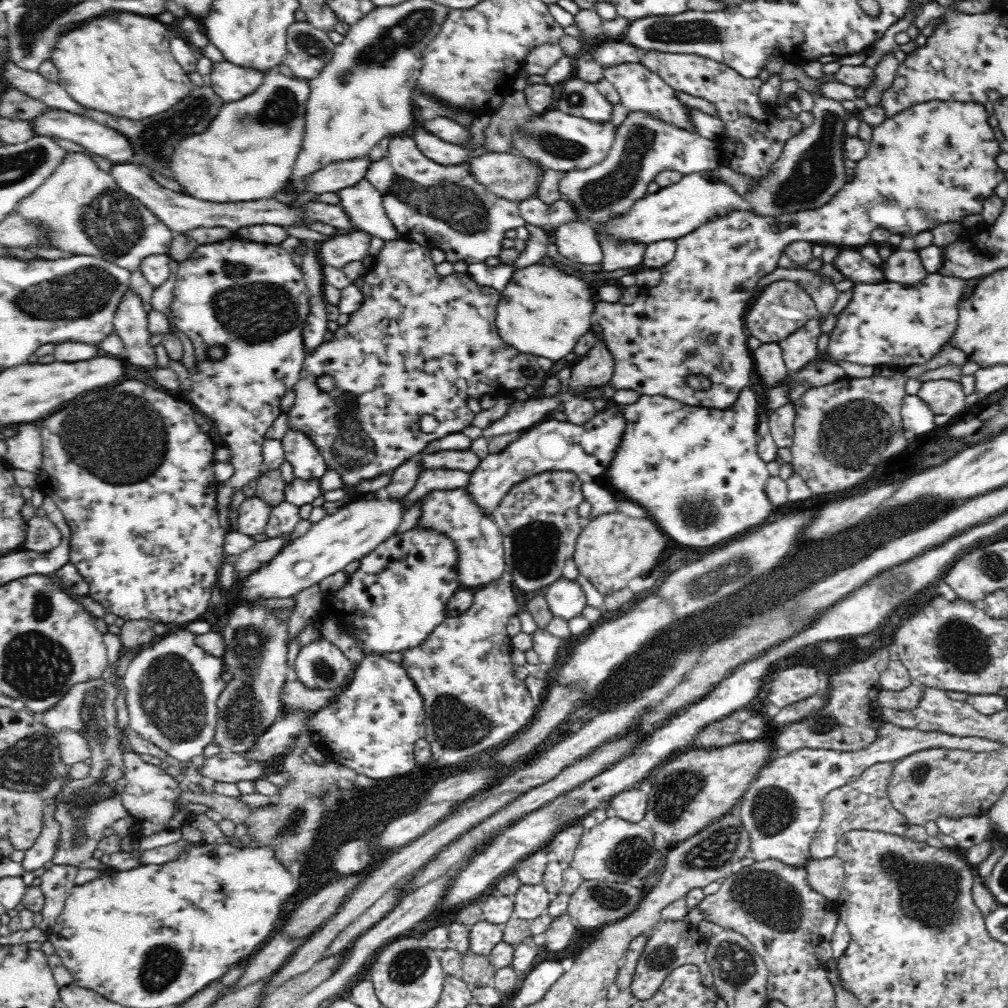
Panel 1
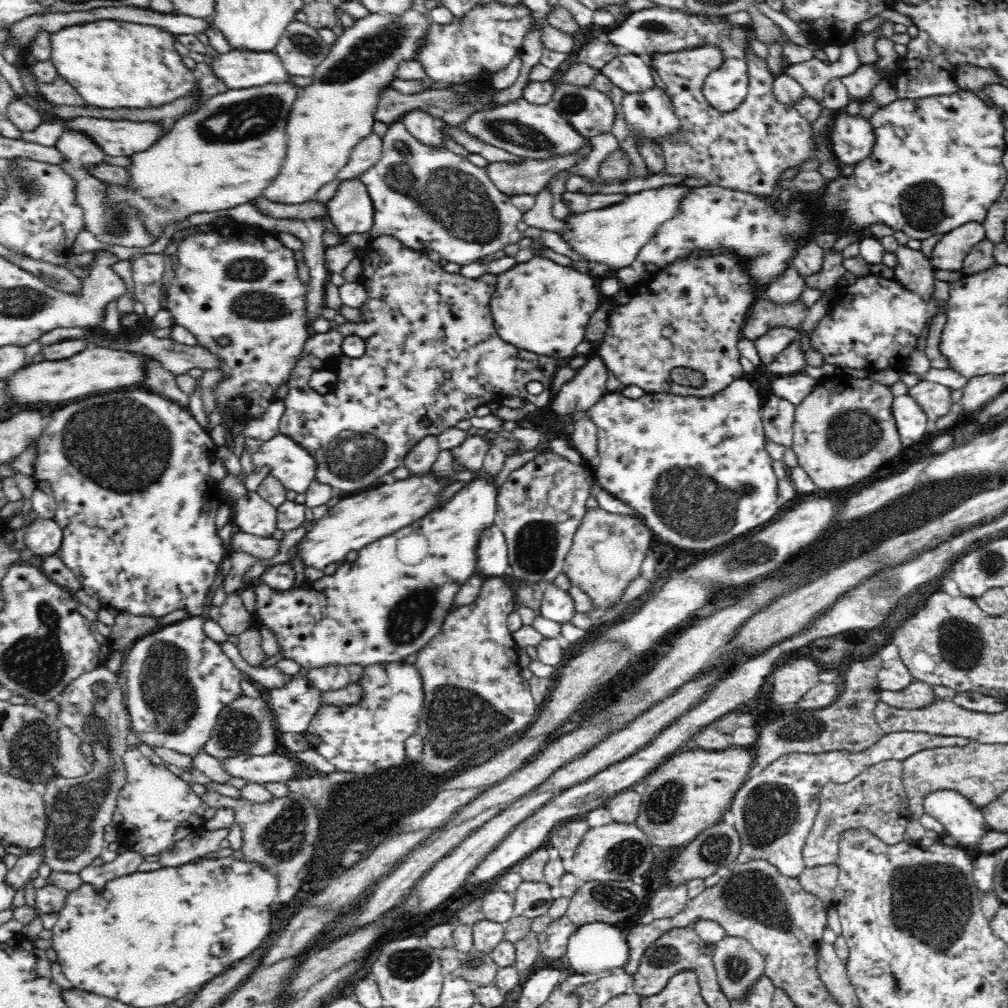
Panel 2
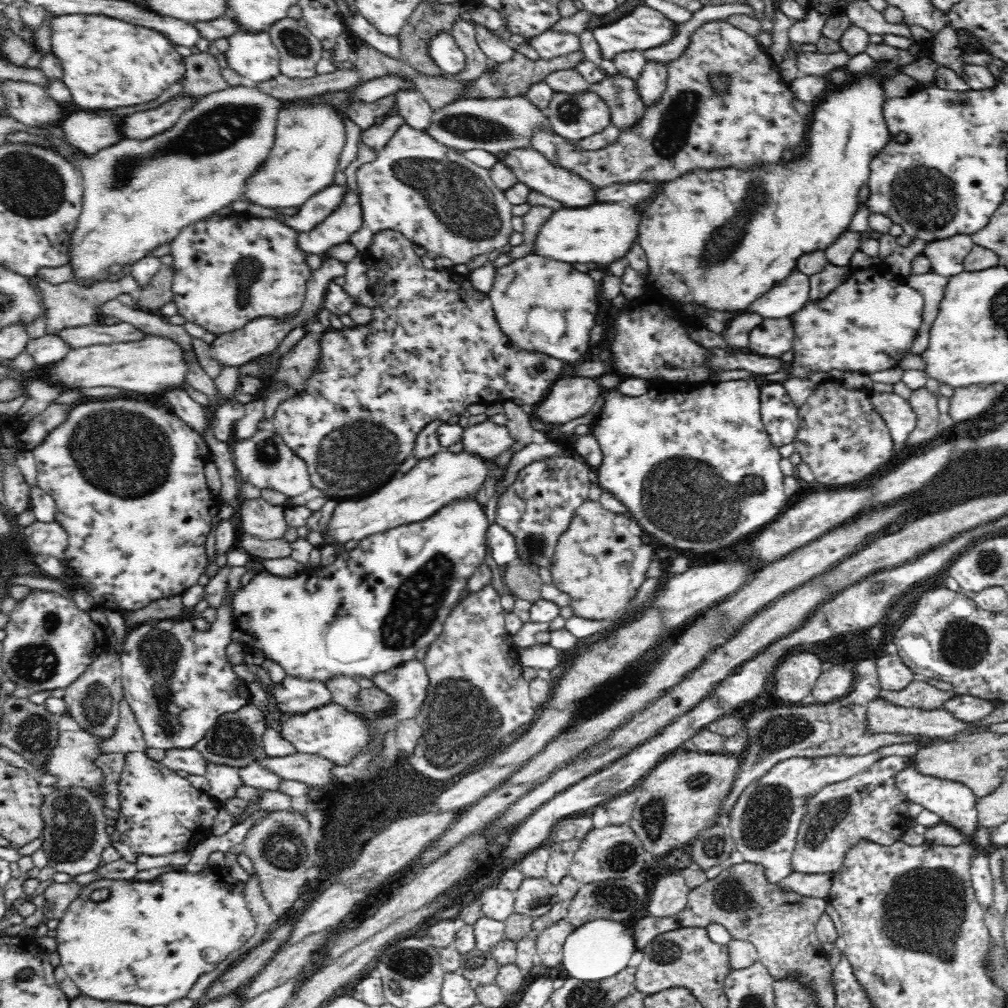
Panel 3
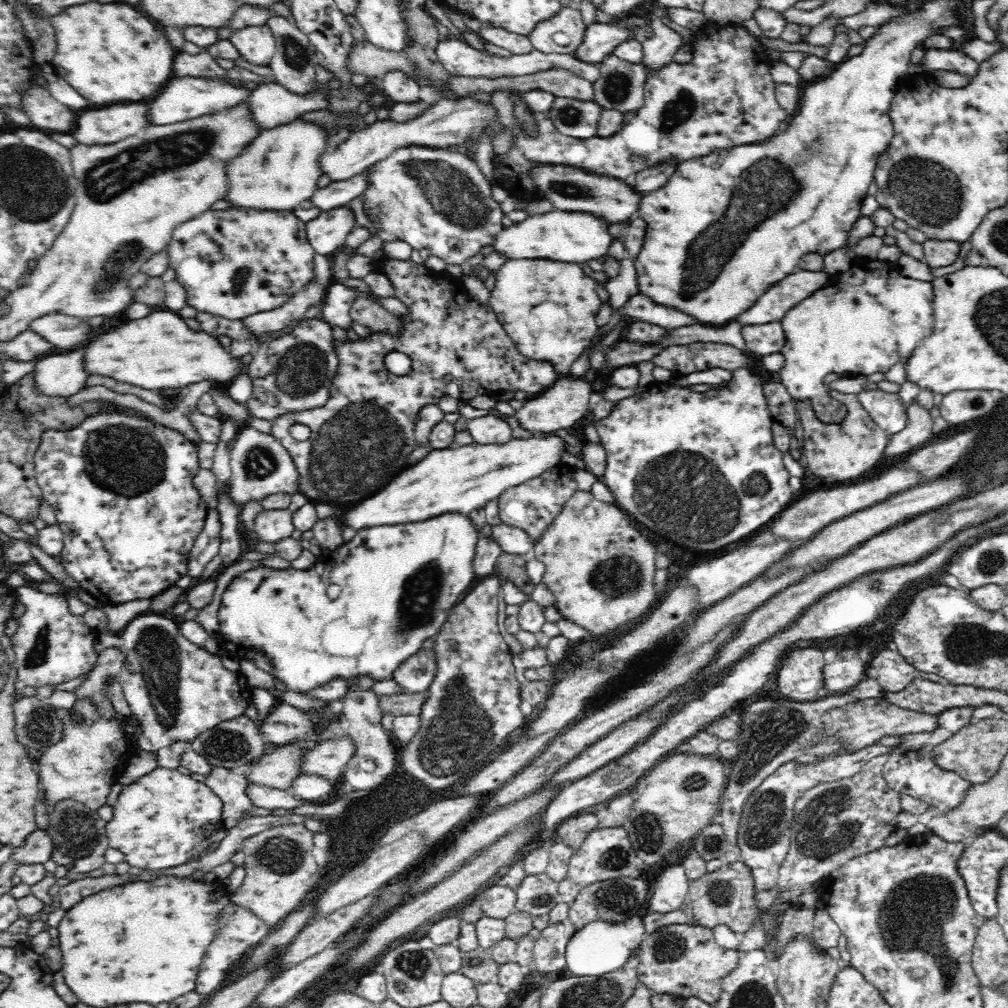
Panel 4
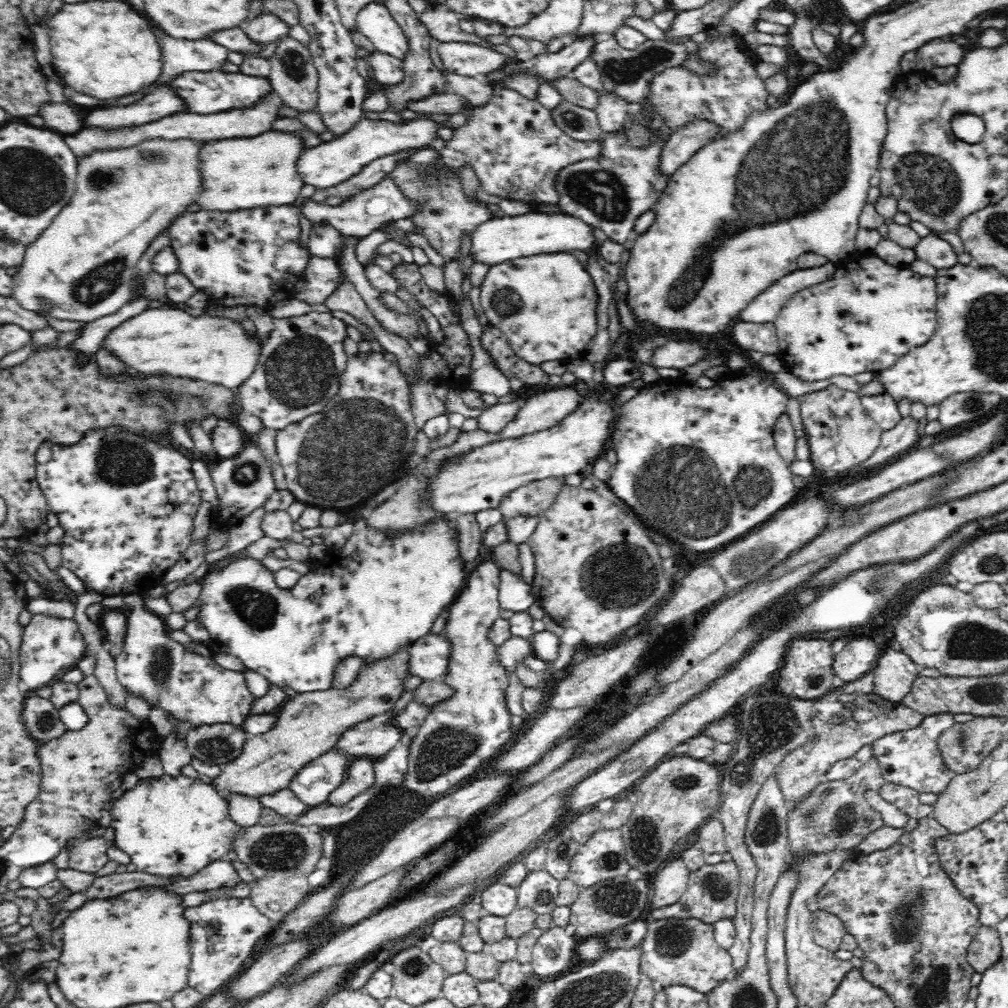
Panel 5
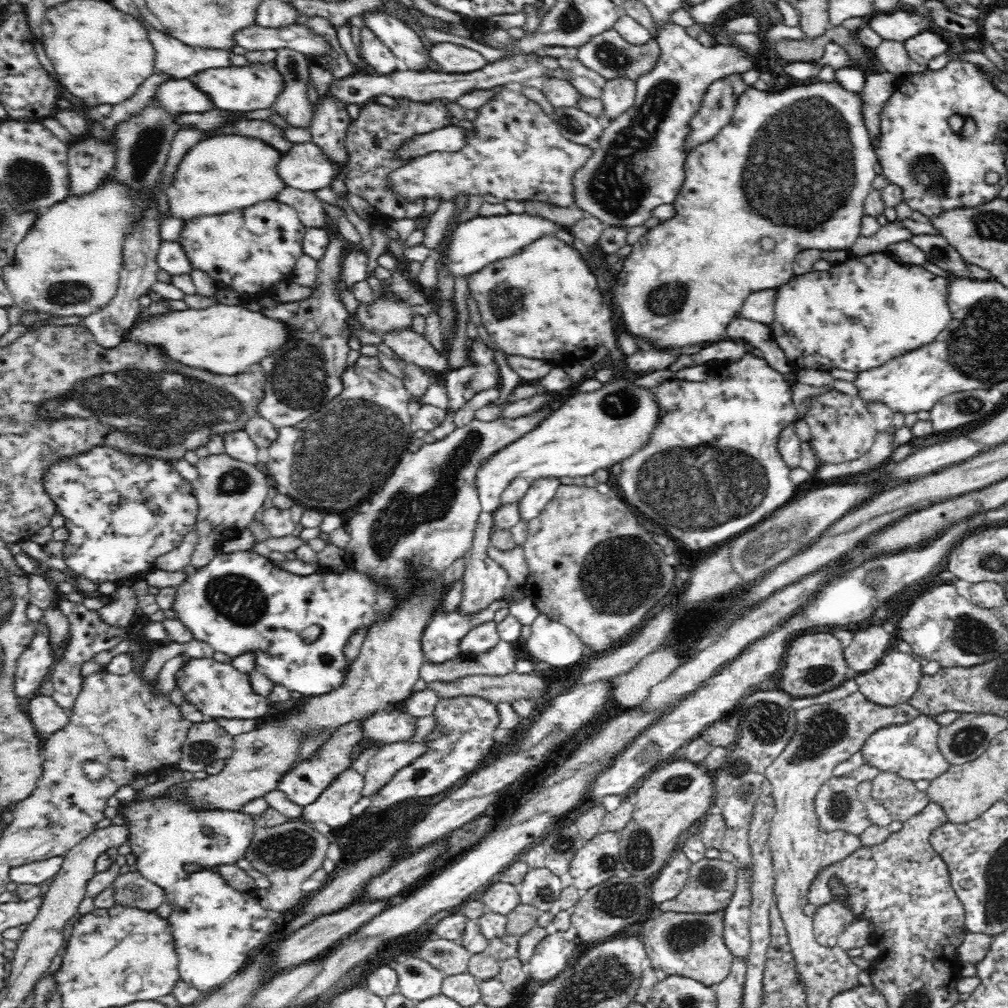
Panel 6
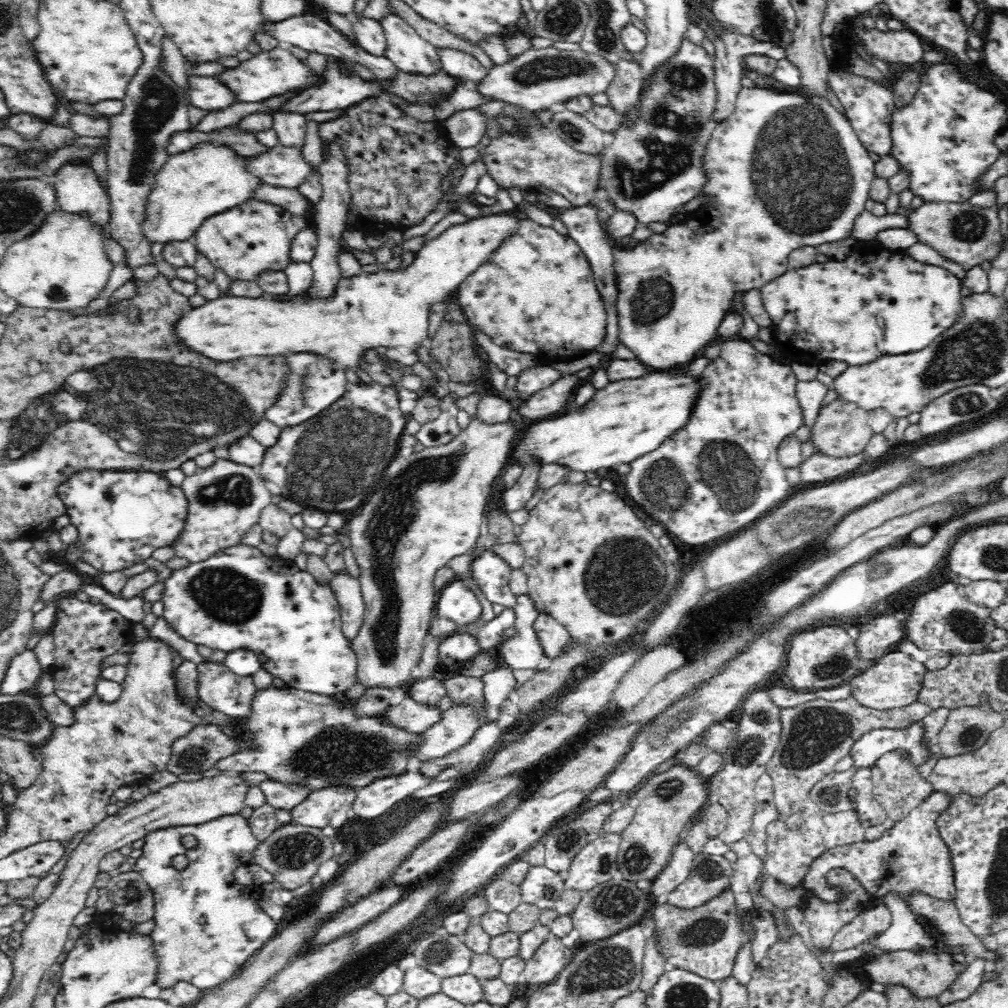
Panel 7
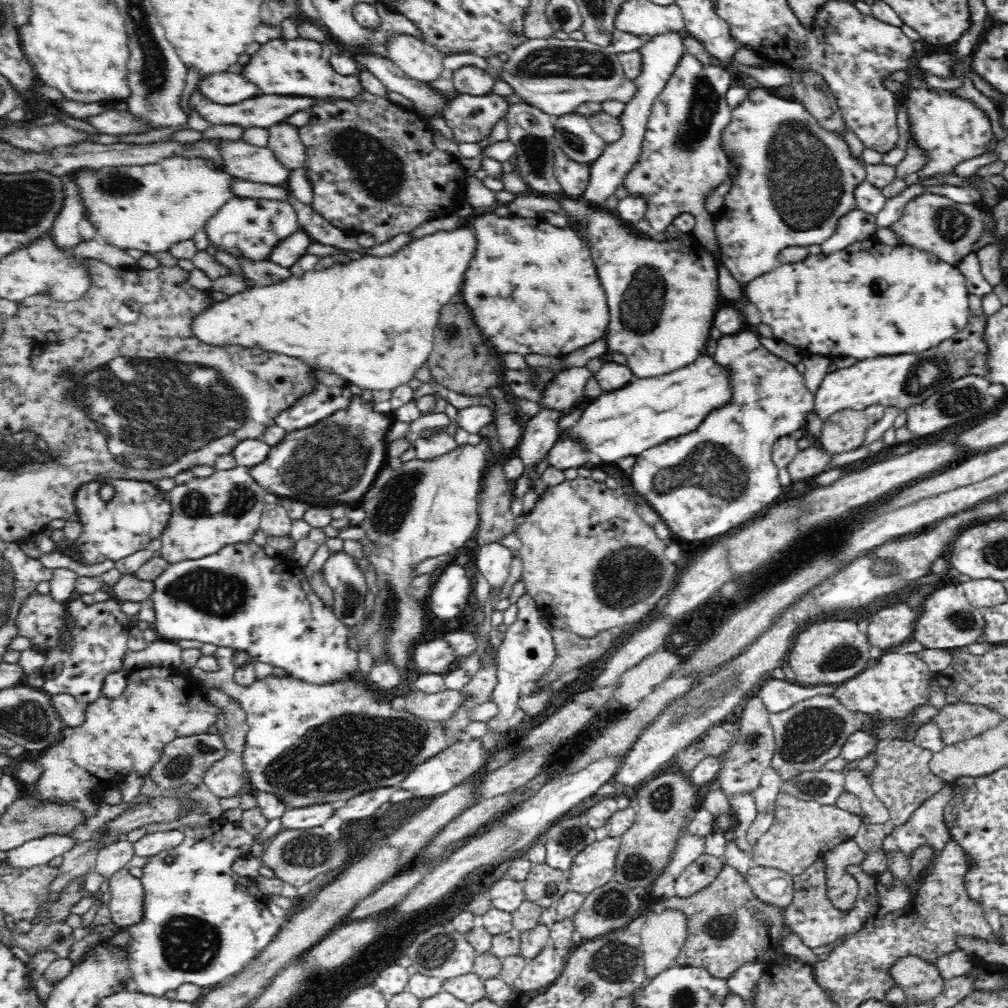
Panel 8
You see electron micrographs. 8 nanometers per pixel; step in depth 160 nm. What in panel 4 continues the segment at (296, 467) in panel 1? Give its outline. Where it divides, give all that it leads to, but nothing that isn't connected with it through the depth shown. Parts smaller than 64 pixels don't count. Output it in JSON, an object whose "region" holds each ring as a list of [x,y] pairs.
{"region":[[[243,425],[230,443],[230,485],[227,496],[238,506],[248,502],[262,502],[266,496],[274,493],[297,492],[299,474],[295,470],[290,453],[271,434],[263,433],[253,427]]]}

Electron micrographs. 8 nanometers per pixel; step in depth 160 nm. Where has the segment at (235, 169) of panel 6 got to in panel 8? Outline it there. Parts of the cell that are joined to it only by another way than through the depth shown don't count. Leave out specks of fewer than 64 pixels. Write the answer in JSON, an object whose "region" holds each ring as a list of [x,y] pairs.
{"region":[[[172,157],[157,163],[143,165],[101,166],[74,170],[70,175],[77,188],[79,204],[83,206],[85,220],[94,227],[94,241],[104,242],[120,250],[140,250],[157,254],[194,235],[206,227],[218,209],[234,197],[229,191],[231,176],[223,169],[212,168],[199,158]]]}

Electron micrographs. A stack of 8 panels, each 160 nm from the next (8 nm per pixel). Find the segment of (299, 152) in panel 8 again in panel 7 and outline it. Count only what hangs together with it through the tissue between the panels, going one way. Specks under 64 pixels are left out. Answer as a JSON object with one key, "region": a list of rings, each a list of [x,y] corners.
{"region":[[[278,112],[273,115],[272,128],[278,137],[278,142],[288,148],[300,148],[306,140],[306,119],[303,114],[293,112]]]}

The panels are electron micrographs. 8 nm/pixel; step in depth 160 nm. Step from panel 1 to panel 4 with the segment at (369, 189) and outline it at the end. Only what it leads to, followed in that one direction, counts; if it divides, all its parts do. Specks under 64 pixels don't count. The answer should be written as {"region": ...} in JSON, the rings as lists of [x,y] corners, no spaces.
{"region":[[[350,207],[333,208],[305,222],[307,238],[317,254],[332,257],[344,247],[350,231],[356,229]]]}

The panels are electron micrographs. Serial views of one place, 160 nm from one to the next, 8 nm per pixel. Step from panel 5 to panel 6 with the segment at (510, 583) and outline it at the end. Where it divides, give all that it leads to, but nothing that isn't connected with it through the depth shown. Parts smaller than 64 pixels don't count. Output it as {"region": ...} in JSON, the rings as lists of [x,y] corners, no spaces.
{"region":[[[500,600],[473,613],[464,613],[458,606],[451,611],[446,607],[436,611],[422,634],[422,649],[425,660],[441,663],[456,659],[459,654],[458,641],[475,626],[494,620],[494,613],[500,608],[507,608],[507,602]]]}

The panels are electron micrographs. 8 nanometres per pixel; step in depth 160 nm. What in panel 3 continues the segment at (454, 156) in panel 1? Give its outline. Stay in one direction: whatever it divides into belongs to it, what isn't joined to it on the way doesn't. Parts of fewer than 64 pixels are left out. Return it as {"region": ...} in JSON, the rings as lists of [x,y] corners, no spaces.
{"region":[[[412,87],[398,89],[394,95],[396,110],[404,117],[406,124],[423,132],[433,113],[426,99]]]}

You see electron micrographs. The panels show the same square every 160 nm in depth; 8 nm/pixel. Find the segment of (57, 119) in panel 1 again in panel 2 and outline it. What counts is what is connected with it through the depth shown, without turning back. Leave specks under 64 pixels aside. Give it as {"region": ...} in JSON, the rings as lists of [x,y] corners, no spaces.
{"region":[[[76,117],[64,124],[66,129],[78,129],[92,137],[104,154],[128,156],[152,146],[166,133],[163,121],[128,122],[128,120],[106,120],[106,118]]]}

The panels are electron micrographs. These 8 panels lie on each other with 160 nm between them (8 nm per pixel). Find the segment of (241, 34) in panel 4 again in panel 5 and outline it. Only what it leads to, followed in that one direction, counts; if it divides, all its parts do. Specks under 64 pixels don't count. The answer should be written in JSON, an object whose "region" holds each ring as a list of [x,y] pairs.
{"region":[[[261,11],[254,13],[240,28],[248,34],[249,38],[270,44],[288,36],[291,26],[270,11]]]}

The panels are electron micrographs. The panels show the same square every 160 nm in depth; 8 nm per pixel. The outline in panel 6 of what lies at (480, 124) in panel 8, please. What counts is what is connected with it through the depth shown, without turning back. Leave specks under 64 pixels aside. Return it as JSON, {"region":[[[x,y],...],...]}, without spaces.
{"region":[[[454,121],[450,126],[412,138],[398,153],[402,157],[416,158],[431,152],[458,152],[468,144],[468,132]]]}

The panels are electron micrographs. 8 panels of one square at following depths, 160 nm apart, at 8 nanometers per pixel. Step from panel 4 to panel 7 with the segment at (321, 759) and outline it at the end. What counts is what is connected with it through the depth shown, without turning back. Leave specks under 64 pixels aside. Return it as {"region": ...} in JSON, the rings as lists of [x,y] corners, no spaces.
{"region":[[[409,695],[405,696],[398,706],[390,706],[384,713],[391,719],[391,724],[397,724],[416,733],[424,733],[443,718],[442,710],[438,708],[437,703],[433,706],[418,702]]]}

